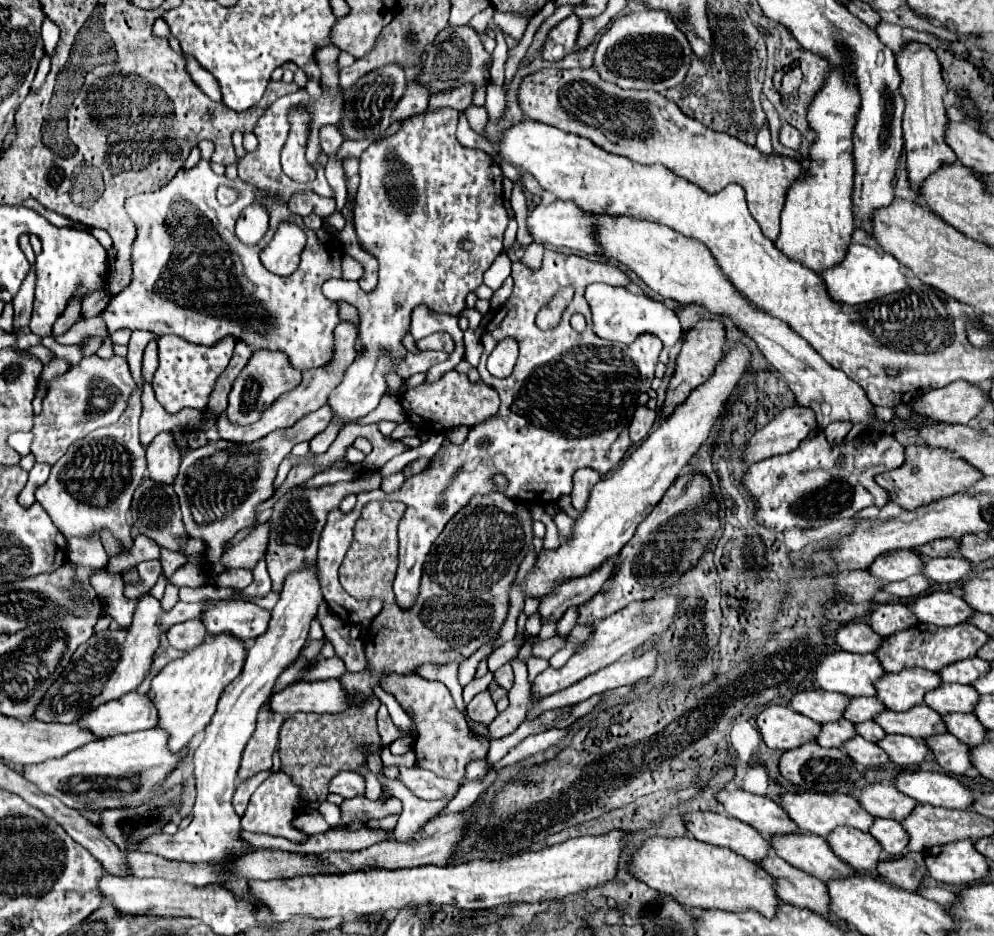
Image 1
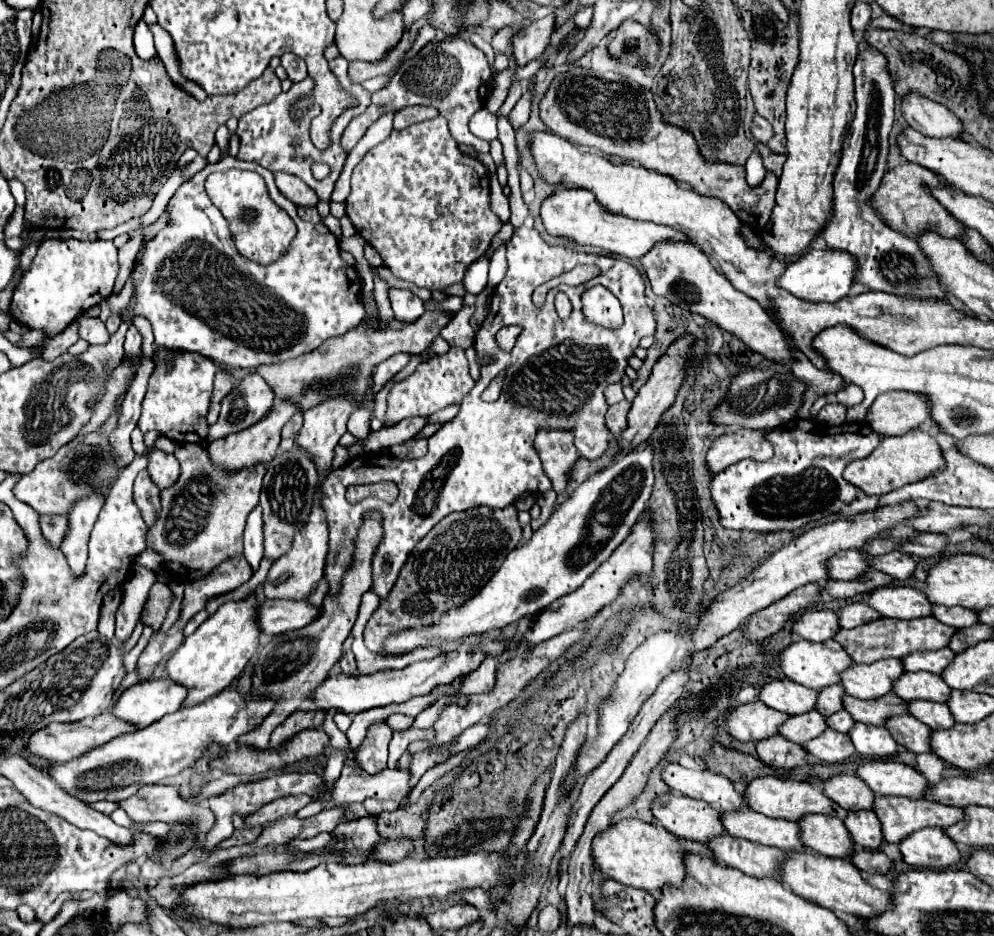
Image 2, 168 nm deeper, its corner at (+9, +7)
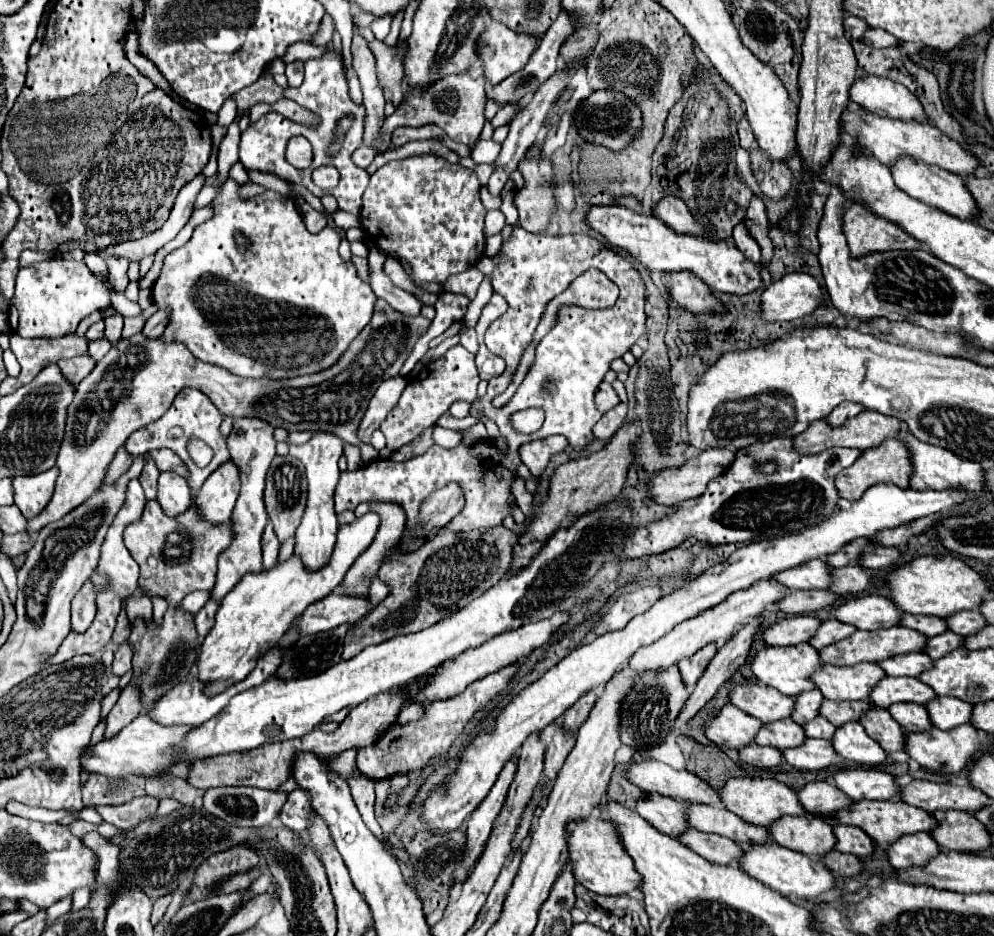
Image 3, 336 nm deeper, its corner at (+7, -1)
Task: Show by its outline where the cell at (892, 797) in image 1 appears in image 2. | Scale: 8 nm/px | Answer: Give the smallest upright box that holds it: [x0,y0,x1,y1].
[822,775,874,811]

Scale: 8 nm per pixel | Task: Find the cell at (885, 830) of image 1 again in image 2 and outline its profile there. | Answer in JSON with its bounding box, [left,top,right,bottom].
[844,811,882,849]

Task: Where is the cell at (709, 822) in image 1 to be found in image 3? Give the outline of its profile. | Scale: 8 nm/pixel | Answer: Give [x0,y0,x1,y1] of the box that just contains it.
[636,795,690,839]

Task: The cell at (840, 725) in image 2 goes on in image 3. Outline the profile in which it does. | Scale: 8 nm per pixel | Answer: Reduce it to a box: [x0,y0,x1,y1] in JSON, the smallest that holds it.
[804,717,836,739]

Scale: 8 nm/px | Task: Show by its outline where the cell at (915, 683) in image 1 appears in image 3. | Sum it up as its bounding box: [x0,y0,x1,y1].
[812,663,886,701]

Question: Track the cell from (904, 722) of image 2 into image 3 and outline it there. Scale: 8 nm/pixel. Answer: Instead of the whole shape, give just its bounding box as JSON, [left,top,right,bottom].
[860,707,906,751]

